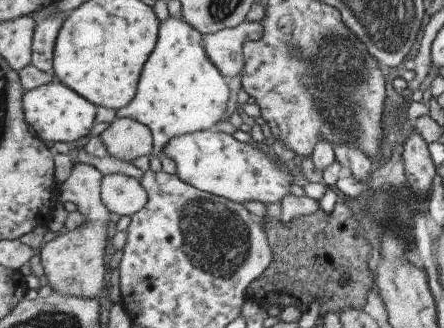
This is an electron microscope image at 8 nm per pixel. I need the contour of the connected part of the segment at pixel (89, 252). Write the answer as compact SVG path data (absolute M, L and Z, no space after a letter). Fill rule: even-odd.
M76 163L68 179L58 186L58 199L61 202L70 201L76 211L84 217L84 223L74 231L63 230L58 235L42 244L38 252L43 275L53 294L69 295L70 297L84 297L95 299L107 287L104 281L107 267L103 257L105 245L108 241L106 231L110 211L104 207L99 195L99 185L102 174L88 164Z

